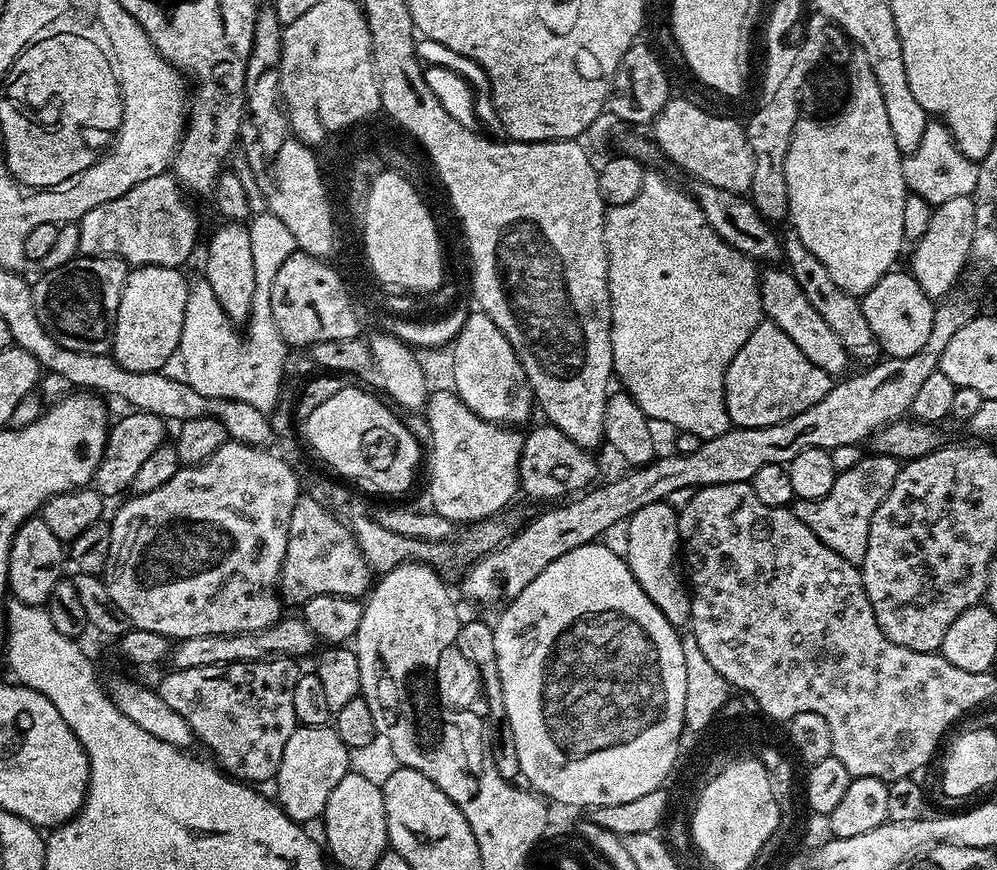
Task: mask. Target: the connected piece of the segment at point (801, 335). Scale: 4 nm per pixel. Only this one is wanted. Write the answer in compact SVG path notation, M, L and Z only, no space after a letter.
M768 266L760 272L759 294L765 317L772 321L796 346L806 358L819 369L831 376L845 373L850 357L834 330L823 321L818 310L808 301L798 282L794 281L792 273L780 266Z

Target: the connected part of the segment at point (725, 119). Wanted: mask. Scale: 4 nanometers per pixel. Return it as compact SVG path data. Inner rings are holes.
M669 99L668 105L656 115L650 125L650 136L657 149L672 164L677 164L692 180L710 182L710 186L718 186L721 190L734 190L735 193L747 193L754 176L753 152L749 148L745 127L728 116L715 116L704 108L699 108L692 100Z

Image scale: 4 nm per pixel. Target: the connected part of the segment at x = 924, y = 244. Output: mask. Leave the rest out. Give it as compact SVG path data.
M972 196L950 198L950 202L939 205L933 211L926 234L922 234L922 238L915 241L913 248L916 249L912 252L910 271L930 298L947 297L957 287L956 279L959 278L964 264L966 268L972 255L975 221Z

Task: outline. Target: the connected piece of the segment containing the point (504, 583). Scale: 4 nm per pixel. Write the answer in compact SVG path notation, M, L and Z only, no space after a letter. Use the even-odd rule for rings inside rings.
M970 288L961 290L955 291L946 301L937 305L933 311L930 337L927 338L926 345L922 346L917 354L900 359L887 357L867 367L870 369L864 374L856 374L849 379L849 376L843 377L840 380L843 381L837 381L821 402L810 406L809 410L804 410L802 414L795 415L794 418L790 418L786 422L775 423L774 426L768 427L731 427L722 434L718 434L718 438L703 441L700 448L694 450L694 454L689 456L671 454L672 456L664 457L661 455L659 458L653 459L651 464L633 467L628 470L625 476L620 476L617 480L602 485L601 488L589 487L579 498L572 498L567 502L560 502L549 507L552 508L549 512L534 517L517 536L515 533L511 538L505 540L500 547L495 548L493 552L488 552L481 560L475 560L463 573L465 576L464 581L460 584L461 594L476 604L496 604L499 600L501 602L510 601L518 594L522 594L522 590L526 590L526 586L530 586L530 582L534 582L534 578L538 578L538 574L542 574L542 570L546 570L546 566L550 566L550 562L562 558L562 554L566 554L578 546L599 541L603 537L600 535L607 528L614 527L619 520L620 523L627 521L629 516L634 515L638 510L642 510L642 506L650 506L659 500L667 501L672 498L668 496L674 495L675 492L685 491L684 493L687 493L697 486L706 484L749 483L759 467L778 464L786 466L802 450L814 448L837 450L836 448L852 446L858 442L864 441L865 443L878 429L884 428L885 425L892 424L898 419L903 419L911 411L914 397L918 394L919 388L926 382L929 374L939 369L942 353L946 350L947 343L958 334L958 331L962 330L962 326L966 322L972 320L979 313L980 308L977 306L978 298L975 292Z

